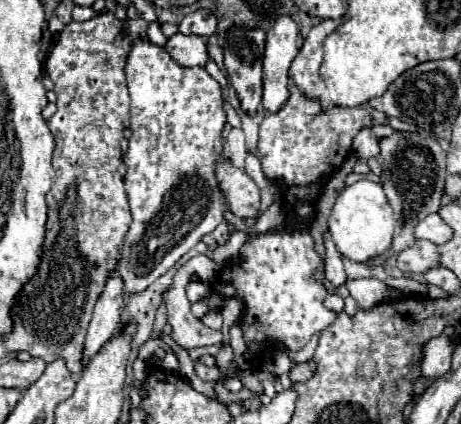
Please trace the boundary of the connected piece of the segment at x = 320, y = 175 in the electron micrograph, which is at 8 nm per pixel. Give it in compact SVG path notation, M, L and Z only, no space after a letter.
M293 82L289 84L289 90L291 98L287 104L275 114L265 114L259 128L259 146L255 152L265 176L269 180L277 180L281 186L323 182L351 154L351 142L361 128L385 124L385 114L373 110L371 106L333 106L331 110L323 112L319 100L307 98Z

